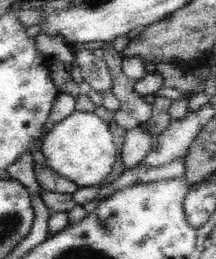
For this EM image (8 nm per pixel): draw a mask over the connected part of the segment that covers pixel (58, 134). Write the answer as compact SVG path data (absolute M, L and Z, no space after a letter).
M74 111L48 131L42 141L42 150L47 167L64 178L70 178L78 187L92 187L105 181L116 159L116 143L109 125L96 113Z

